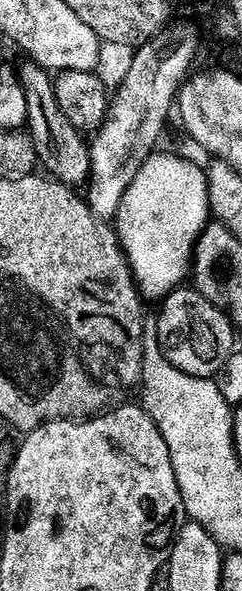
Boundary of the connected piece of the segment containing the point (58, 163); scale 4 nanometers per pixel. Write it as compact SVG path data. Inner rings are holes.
M26 62L26 65L21 65L20 75L22 78L22 85L24 86L24 94L28 98L28 131L32 139L34 139L34 145L36 146L36 154L38 155L38 163L53 179L57 180L59 184L65 184L67 188L72 188L75 190L81 189L89 181L90 174L90 149L88 147L87 141L85 140L83 133L76 130L76 126L72 126L72 122L68 122L68 118L64 118L64 110L60 110L60 102L56 102L56 90L54 89L54 81L52 79L51 73L47 69L40 67L38 64L33 62Z

